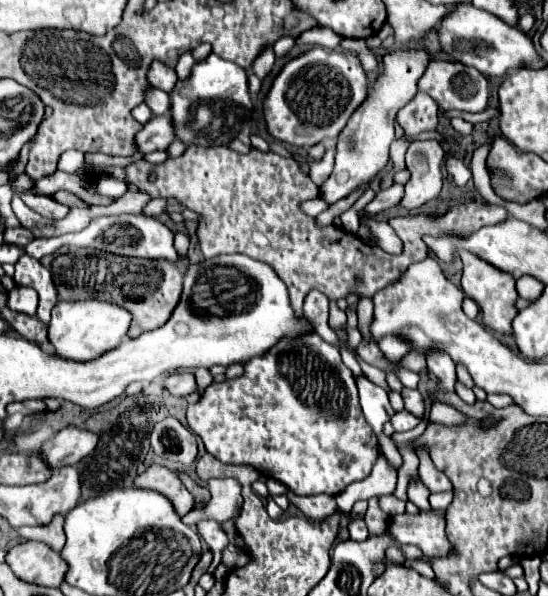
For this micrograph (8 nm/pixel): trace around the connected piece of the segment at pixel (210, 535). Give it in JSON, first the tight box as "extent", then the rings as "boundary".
{"extent":[196,520,228,570],"boundary":[[[200,520],[196,522],[196,530],[198,530],[198,536],[202,542],[208,544],[210,552],[212,552],[212,570],[220,564],[220,558],[222,558],[222,550],[228,546],[228,536],[226,532],[222,530],[222,524],[216,522],[216,520]]]}

